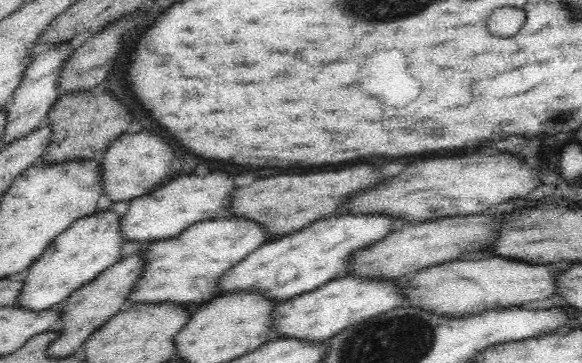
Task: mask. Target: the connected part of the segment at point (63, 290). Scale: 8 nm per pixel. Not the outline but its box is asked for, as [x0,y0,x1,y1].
[17,209,126,311]

